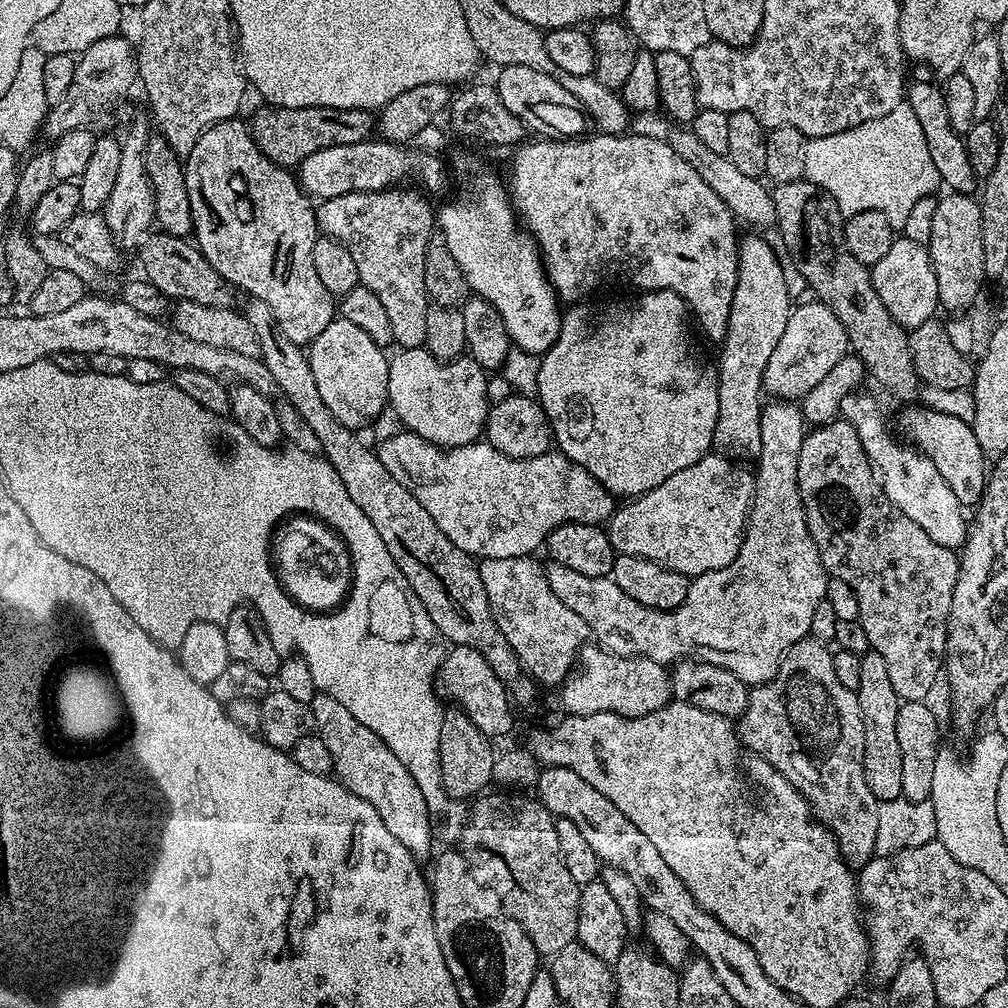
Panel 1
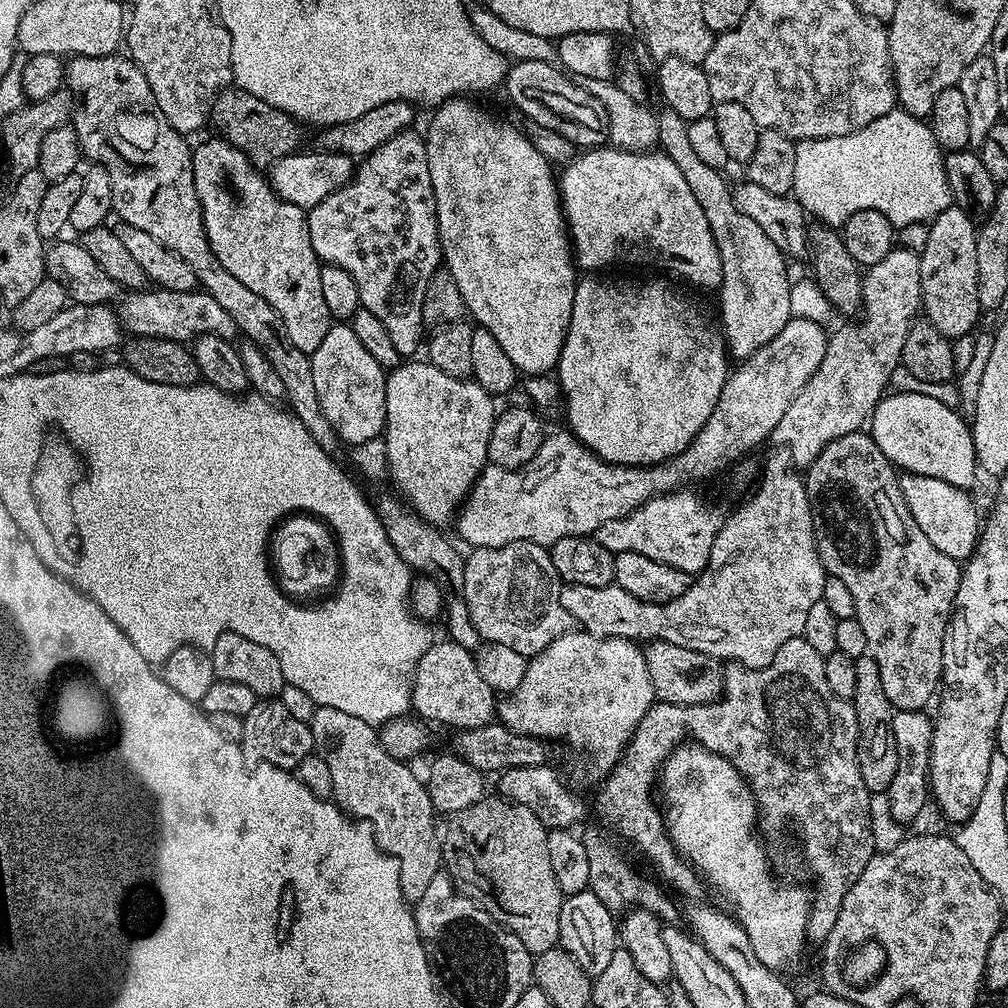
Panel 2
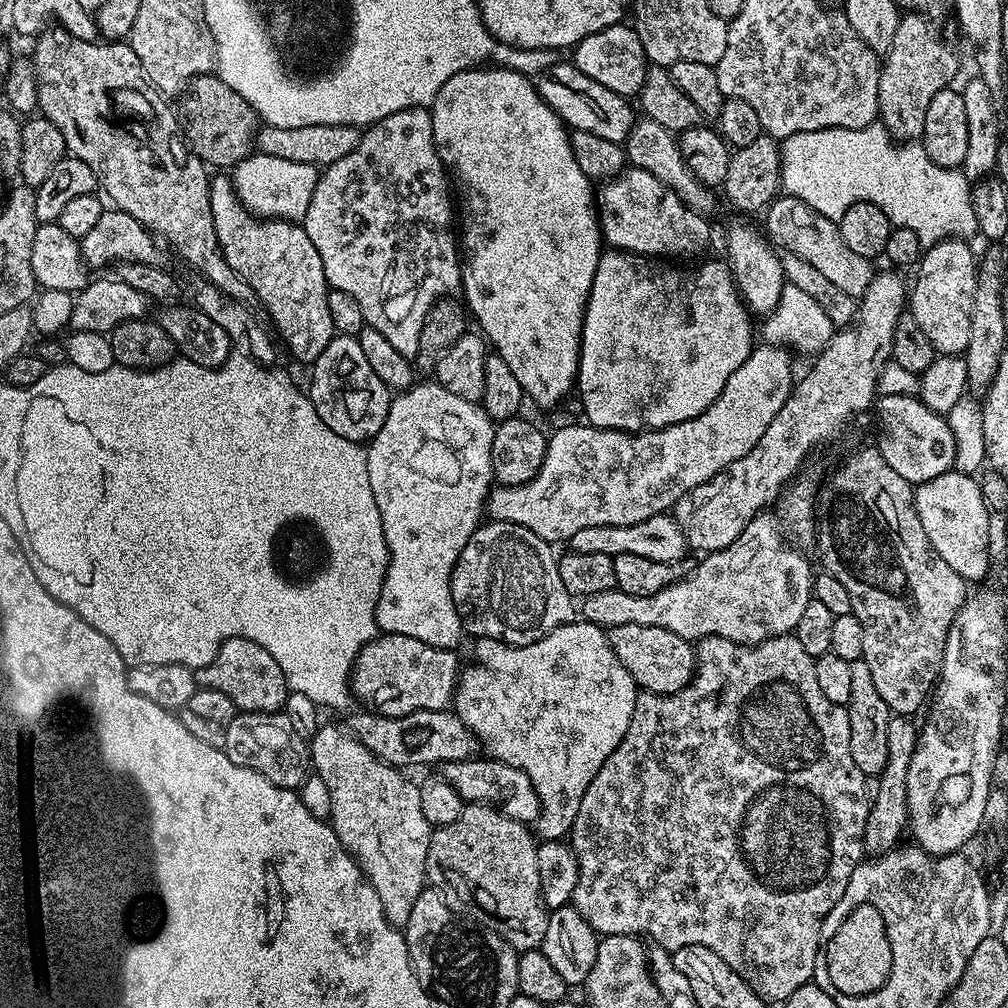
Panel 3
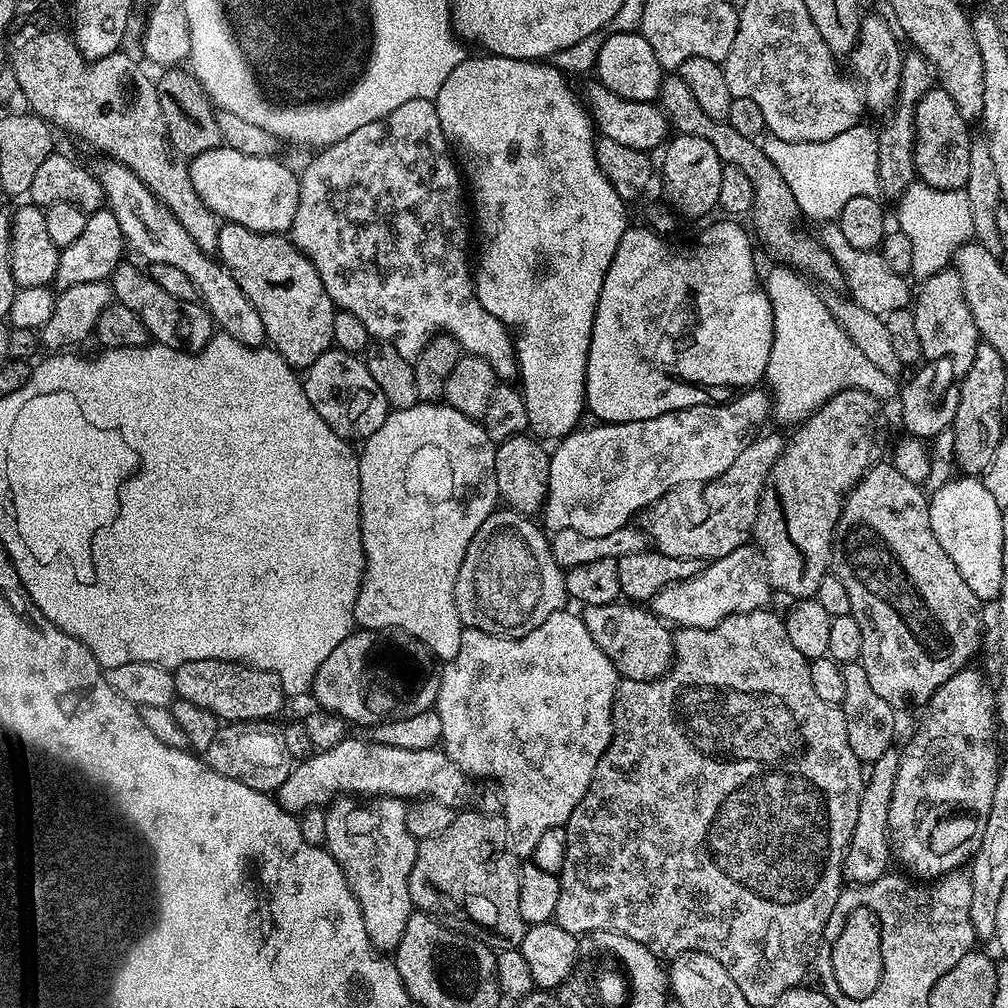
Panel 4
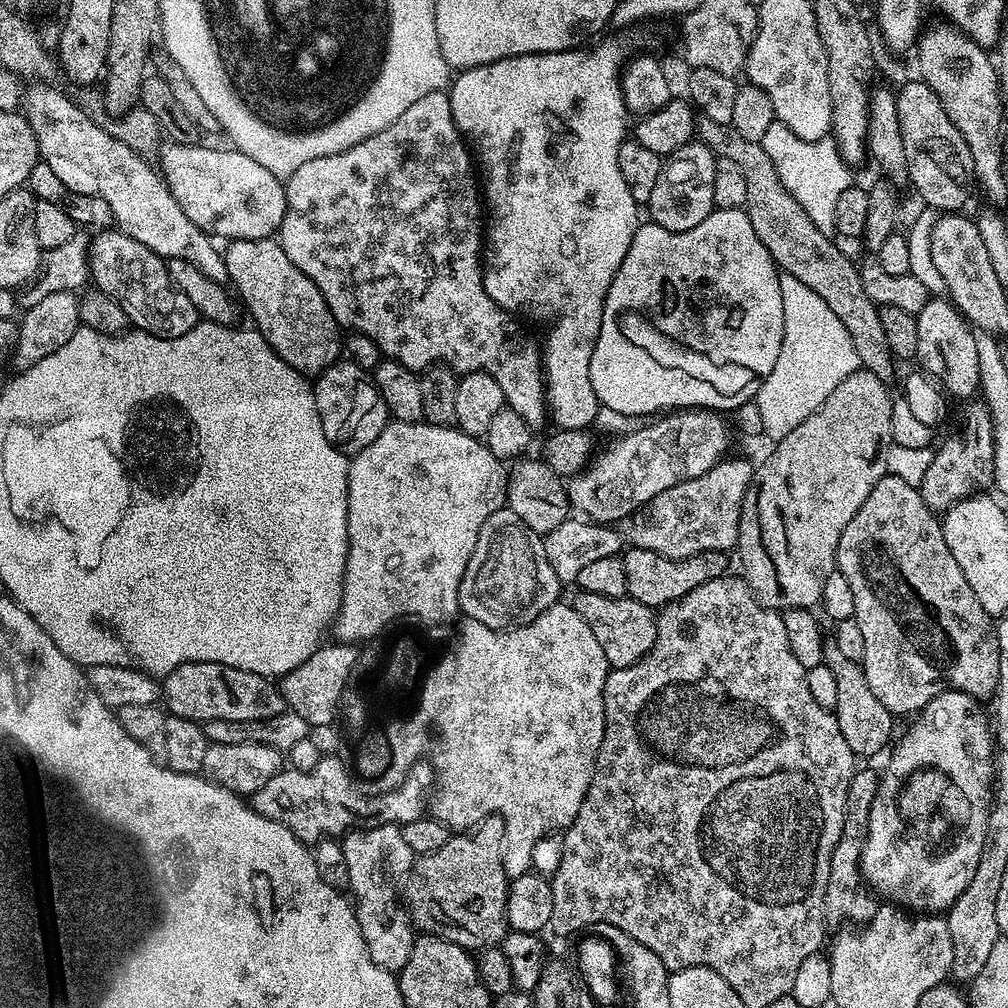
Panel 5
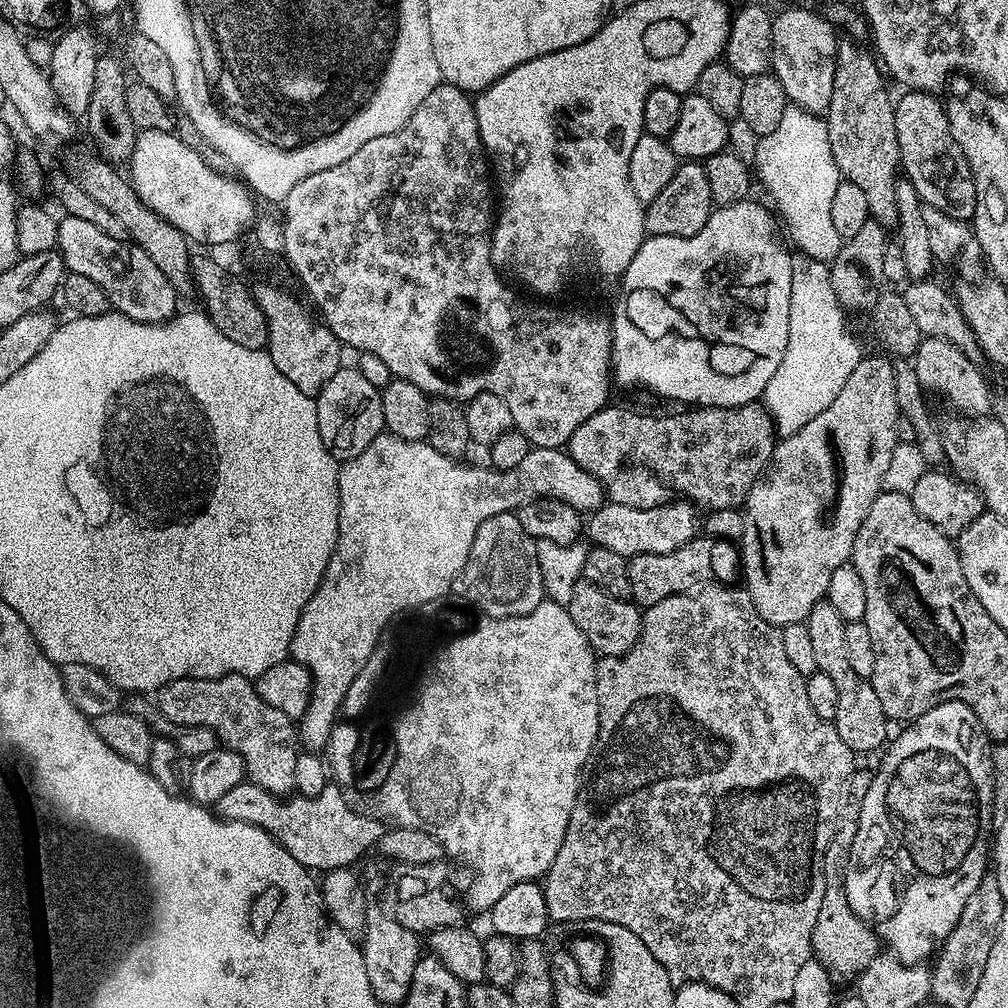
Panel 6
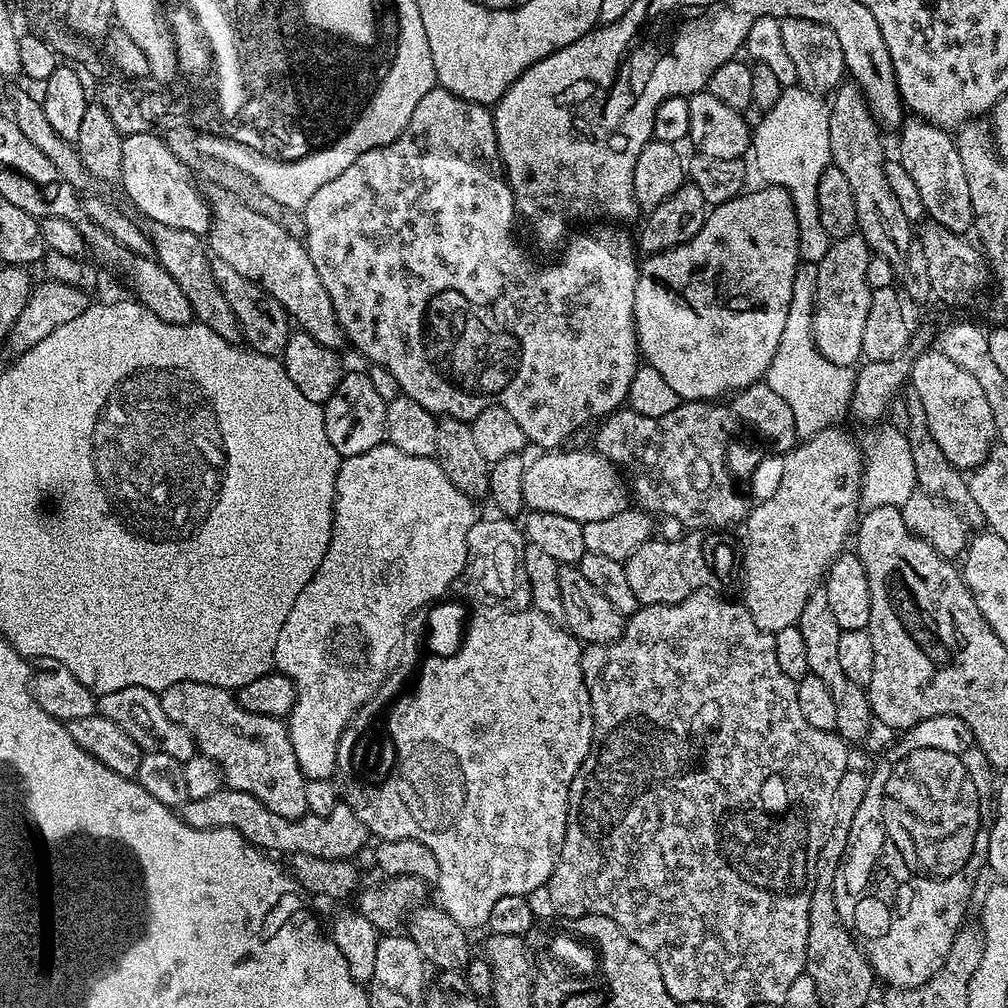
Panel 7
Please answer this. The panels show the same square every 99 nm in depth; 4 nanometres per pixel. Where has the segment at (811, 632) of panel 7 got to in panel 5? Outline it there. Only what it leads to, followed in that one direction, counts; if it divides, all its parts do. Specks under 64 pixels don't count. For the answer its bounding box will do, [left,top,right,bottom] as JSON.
[824,642,893,758]

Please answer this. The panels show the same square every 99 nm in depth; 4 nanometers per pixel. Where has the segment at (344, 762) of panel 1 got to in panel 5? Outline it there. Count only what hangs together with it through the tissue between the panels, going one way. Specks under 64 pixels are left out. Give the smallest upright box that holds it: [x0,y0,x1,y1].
[342,824,414,973]

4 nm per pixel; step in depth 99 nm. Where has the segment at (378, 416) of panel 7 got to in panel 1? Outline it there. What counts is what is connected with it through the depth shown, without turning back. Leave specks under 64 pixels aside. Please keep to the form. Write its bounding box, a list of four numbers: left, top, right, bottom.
[307,318,390,430]

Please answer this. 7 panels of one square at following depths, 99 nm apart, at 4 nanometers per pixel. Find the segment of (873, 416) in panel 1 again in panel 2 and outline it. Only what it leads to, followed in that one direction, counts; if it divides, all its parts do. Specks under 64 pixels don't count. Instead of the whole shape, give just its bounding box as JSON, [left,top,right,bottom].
[900,473,982,562]

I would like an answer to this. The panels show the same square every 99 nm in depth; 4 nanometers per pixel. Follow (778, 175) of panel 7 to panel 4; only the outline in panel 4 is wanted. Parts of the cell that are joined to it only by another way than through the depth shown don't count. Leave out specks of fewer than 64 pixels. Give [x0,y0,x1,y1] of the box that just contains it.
[762,123,880,198]

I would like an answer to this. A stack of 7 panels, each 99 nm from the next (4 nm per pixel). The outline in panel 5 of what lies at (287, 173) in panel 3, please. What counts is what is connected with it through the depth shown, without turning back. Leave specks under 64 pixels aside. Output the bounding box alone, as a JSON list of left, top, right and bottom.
[159,142,286,242]

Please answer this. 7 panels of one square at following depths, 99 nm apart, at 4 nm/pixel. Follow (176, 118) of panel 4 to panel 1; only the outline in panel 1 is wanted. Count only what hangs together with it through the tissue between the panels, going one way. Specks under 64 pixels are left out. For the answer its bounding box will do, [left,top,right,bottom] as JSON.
[250,106,374,169]

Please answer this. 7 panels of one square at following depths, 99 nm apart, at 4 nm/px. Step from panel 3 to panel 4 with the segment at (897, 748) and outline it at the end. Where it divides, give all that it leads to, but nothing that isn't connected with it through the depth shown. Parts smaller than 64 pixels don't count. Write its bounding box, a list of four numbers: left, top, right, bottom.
[844,747,900,885]

